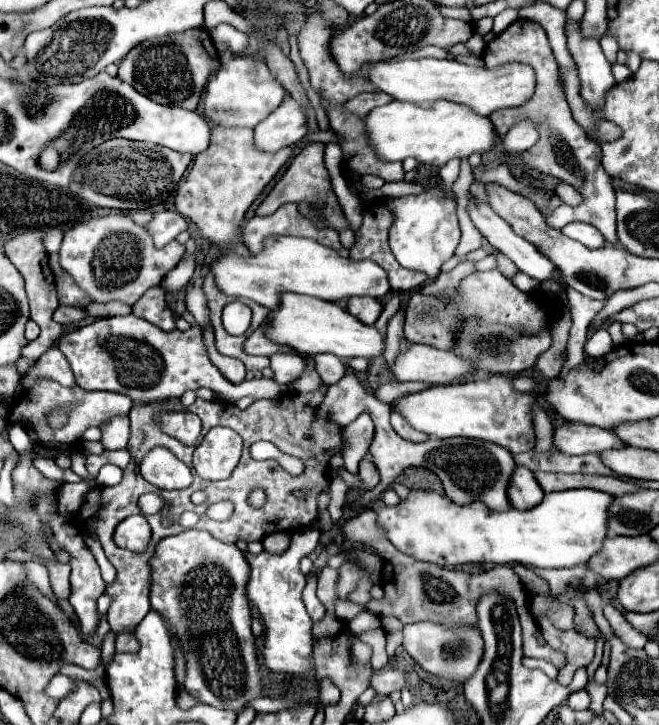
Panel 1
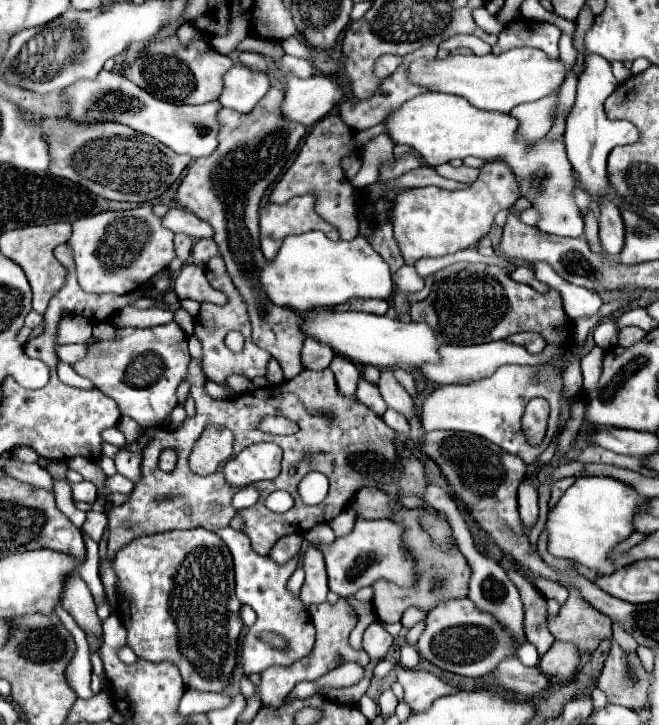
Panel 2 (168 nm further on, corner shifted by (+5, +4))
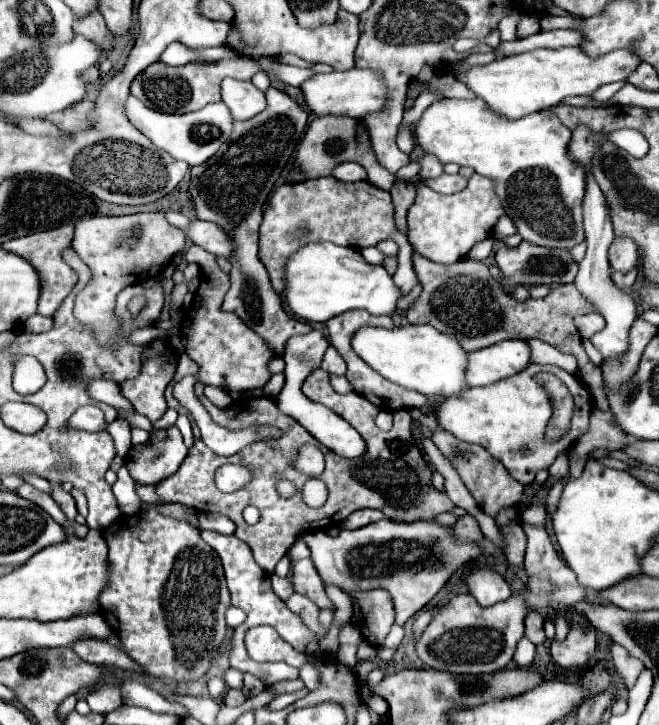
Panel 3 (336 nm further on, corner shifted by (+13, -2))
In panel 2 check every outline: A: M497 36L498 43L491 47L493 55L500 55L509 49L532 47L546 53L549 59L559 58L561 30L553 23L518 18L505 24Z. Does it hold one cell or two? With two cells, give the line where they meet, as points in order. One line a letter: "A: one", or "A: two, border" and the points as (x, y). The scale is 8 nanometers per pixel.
A: one

